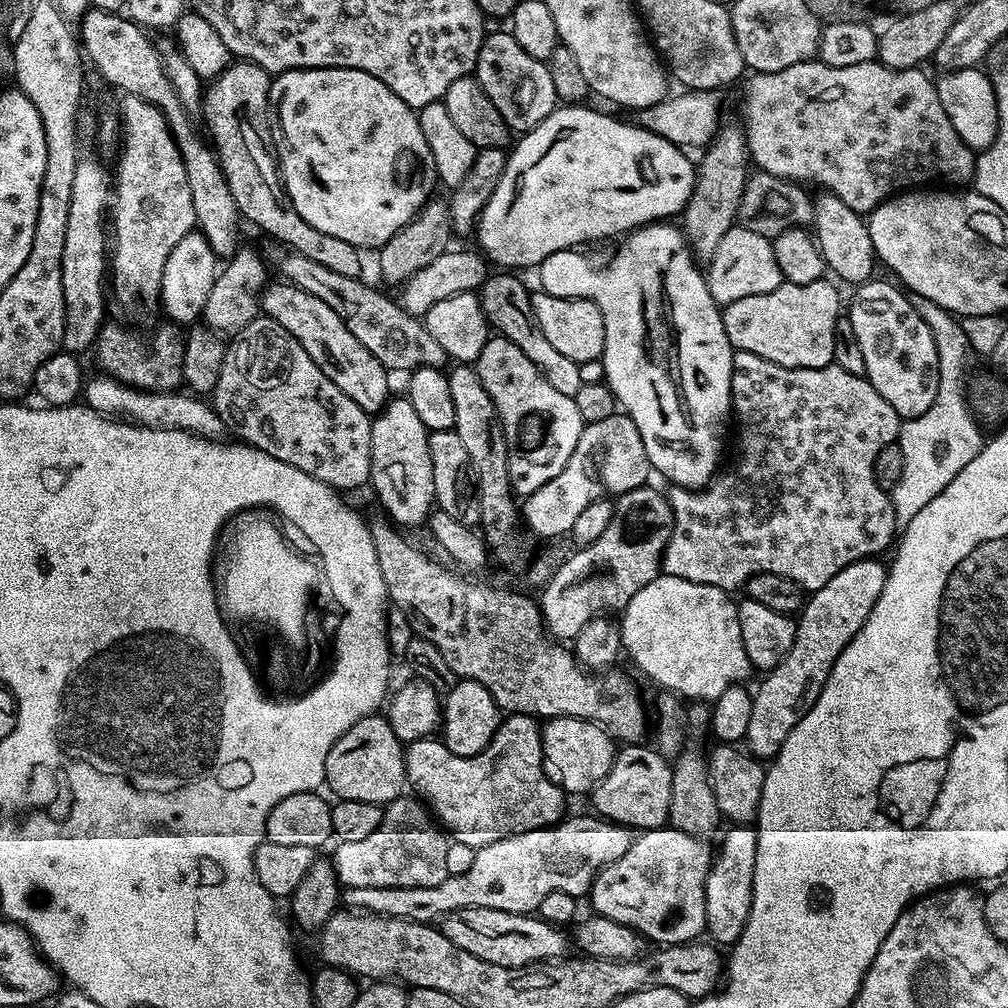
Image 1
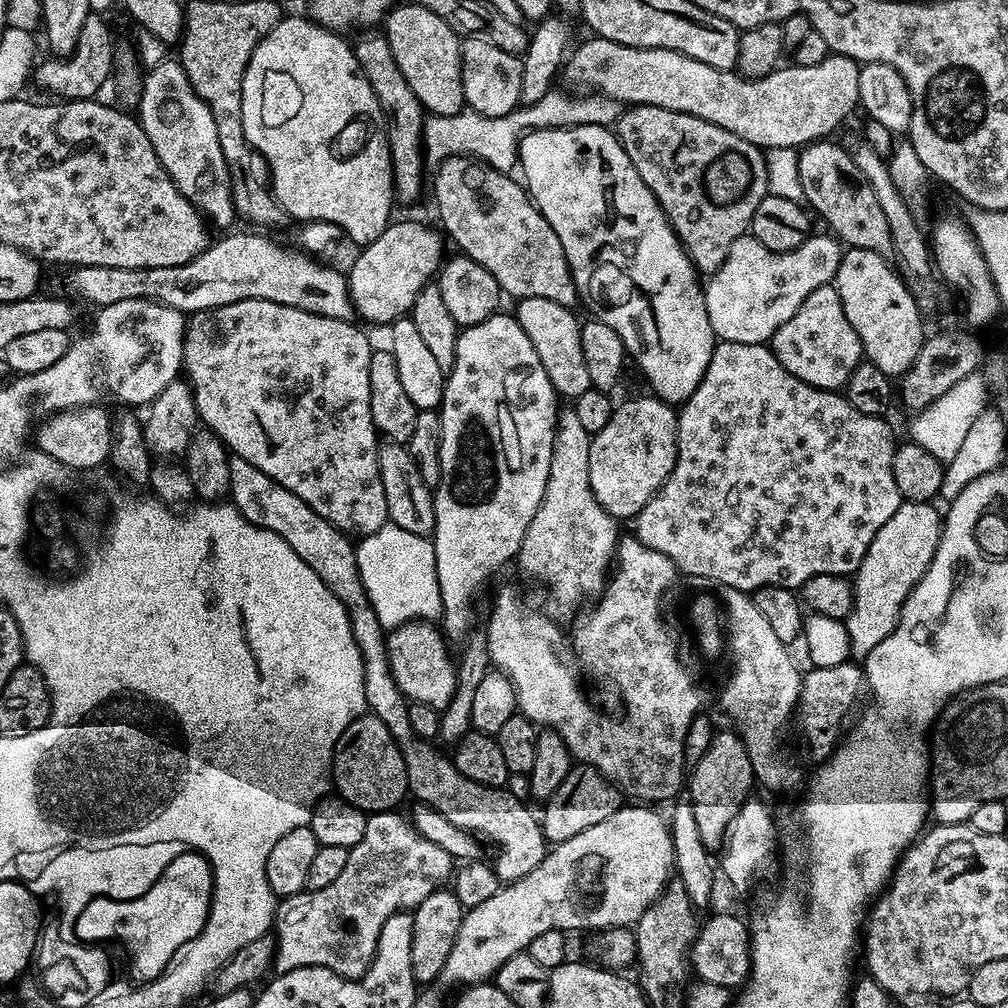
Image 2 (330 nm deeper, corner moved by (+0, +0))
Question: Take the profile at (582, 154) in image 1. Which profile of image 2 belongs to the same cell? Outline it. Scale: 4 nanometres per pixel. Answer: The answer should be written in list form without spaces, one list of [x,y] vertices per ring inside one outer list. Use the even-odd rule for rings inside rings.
[[[396,220],[389,223],[387,230],[374,243],[361,249],[362,254],[355,260],[351,270],[348,270],[349,292],[353,309],[358,316],[361,315],[366,321],[374,324],[388,326],[411,313],[416,296],[425,286],[433,283],[434,277],[442,268],[440,255],[443,254],[444,248],[440,245],[441,233],[437,232],[431,232],[412,220]]]

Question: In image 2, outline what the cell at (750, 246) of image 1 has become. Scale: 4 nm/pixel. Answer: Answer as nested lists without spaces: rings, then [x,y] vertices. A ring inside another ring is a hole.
[[[751,234],[739,236],[734,246],[730,246],[730,254],[726,254],[726,262],[722,262],[722,266],[716,272],[711,273],[703,285],[706,314],[710,318],[712,333],[720,340],[730,342],[768,344],[772,335],[783,324],[790,322],[790,318],[794,318],[802,302],[806,302],[806,298],[814,290],[818,290],[818,286],[835,281],[841,259],[842,245],[831,234],[809,235],[808,241],[792,252],[766,250],[766,246],[762,246],[762,242],[755,240]]]

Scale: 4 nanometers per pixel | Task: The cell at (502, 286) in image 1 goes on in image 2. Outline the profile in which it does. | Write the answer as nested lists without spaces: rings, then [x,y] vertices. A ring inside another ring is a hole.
[[[526,298],[515,306],[516,320],[526,338],[530,338],[530,346],[534,346],[534,354],[538,354],[538,362],[542,362],[542,370],[546,370],[546,378],[550,378],[557,397],[564,399],[565,396],[568,402],[574,402],[586,394],[592,383],[586,371],[586,358],[582,358],[581,321],[576,320],[577,313],[566,306],[558,306],[558,302],[550,302],[550,298]]]

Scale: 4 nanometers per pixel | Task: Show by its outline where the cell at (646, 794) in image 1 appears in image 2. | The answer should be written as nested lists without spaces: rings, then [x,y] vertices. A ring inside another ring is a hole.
[[[587,766],[573,767],[566,774],[562,786],[554,790],[554,794],[543,805],[542,827],[544,839],[555,846],[566,842],[566,838],[574,838],[574,834],[582,834],[582,830],[590,830],[590,826],[598,826],[610,814],[614,814],[622,806],[622,793],[611,780],[606,779],[597,768]]]

